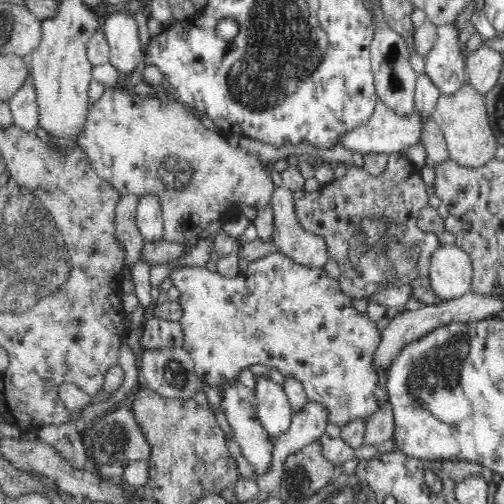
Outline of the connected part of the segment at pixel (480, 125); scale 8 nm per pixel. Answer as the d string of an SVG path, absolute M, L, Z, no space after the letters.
M466 83L452 95L441 95L436 102L433 119L443 132L449 158L460 166L476 168L495 158L498 142L489 124L485 98L472 85Z

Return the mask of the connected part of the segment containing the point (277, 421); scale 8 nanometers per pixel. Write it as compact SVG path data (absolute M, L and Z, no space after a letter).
M254 377L258 420L268 435L278 438L290 428L293 414L291 404L280 384L272 381L270 377Z

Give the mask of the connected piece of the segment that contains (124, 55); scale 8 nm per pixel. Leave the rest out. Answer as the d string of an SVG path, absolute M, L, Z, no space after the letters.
M124 12L112 14L106 18L102 30L109 45L109 63L118 69L120 75L130 74L144 58L135 18Z

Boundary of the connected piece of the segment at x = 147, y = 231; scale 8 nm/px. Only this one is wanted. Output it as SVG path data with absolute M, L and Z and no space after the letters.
M144 195L138 199L136 222L141 235L149 242L160 242L163 238L162 205L154 195Z

